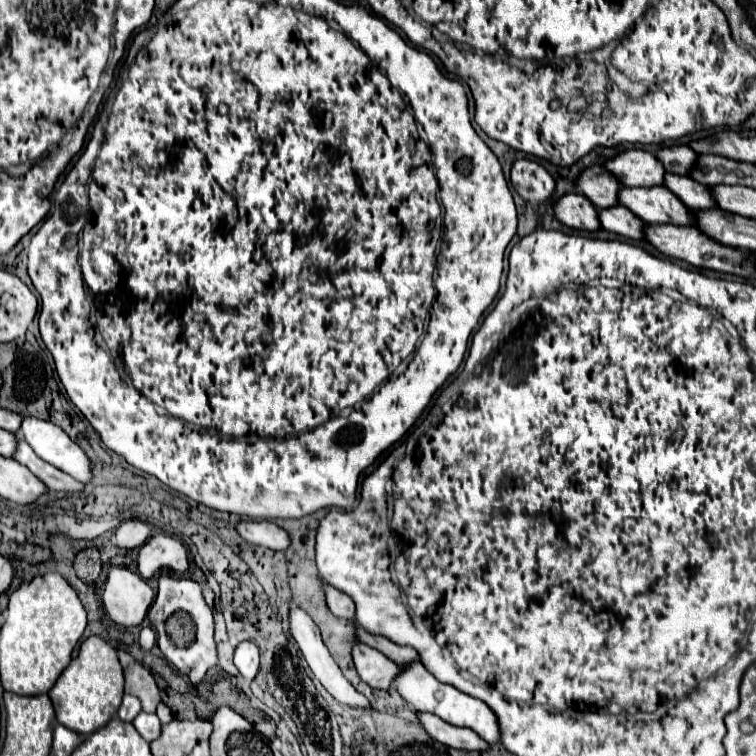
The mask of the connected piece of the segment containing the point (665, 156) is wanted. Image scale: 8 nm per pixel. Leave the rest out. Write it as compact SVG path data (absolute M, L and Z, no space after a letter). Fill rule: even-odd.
M671 145L671 147L663 147L657 153L657 157L669 173L687 175L687 171L691 171L691 167L695 167L695 159L699 155L687 145Z

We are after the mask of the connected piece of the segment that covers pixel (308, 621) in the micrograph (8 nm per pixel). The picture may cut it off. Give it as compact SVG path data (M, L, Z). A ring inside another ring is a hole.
M293 607L293 609L291 609L291 615L289 615L289 623L291 623L291 635L293 635L293 639L297 641L297 645L299 645L301 653L303 653L307 665L311 667L313 675L321 681L321 685L323 685L323 687L325 687L325 689L327 689L339 703L343 703L343 705L347 705L347 707L355 707L355 709L373 709L371 703L367 701L367 697L361 695L361 693L359 693L359 691L345 679L345 675L341 673L339 665L333 661L329 649L327 649L325 643L321 641L319 627L313 623L313 619L311 619L303 609Z

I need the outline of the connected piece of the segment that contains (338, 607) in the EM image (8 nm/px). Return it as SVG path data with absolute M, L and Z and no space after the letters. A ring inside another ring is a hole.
M325 583L325 593L327 593L327 605L333 615L349 621L355 619L355 603L351 601L351 597L337 591L335 587L329 587L327 583Z

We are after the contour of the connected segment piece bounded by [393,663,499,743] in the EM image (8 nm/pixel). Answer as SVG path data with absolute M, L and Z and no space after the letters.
M411 663L409 667L401 665L401 673L399 679L395 679L393 685L401 697L411 703L419 713L433 713L437 717L441 717L443 721L451 723L451 725L459 725L459 727L469 727L473 729L479 737L483 737L487 743L497 743L499 741L499 721L495 719L495 713L479 699L469 697L461 691L457 691L455 687L437 681L423 665L419 663Z

